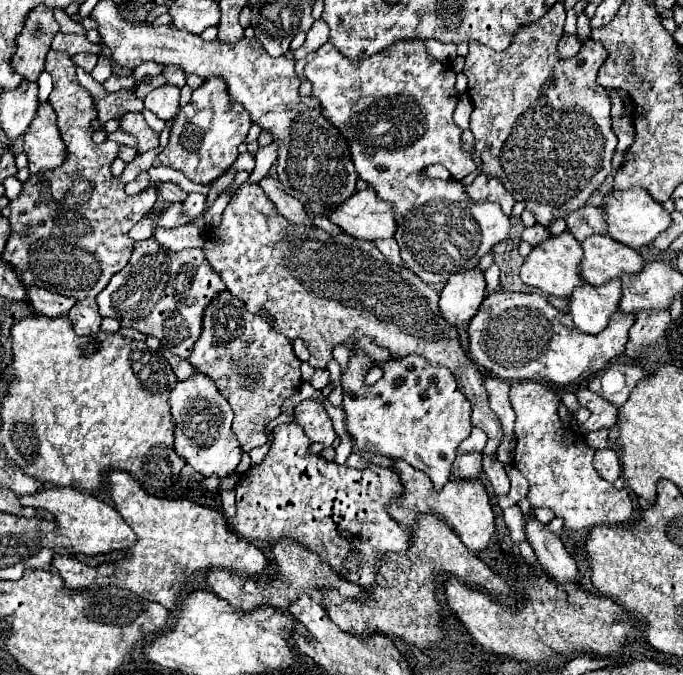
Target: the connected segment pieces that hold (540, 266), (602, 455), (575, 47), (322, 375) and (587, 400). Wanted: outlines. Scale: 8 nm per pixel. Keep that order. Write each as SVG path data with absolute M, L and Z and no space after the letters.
M564 232L560 236L550 236L550 240L546 240L544 244L536 246L530 252L530 256L520 268L520 278L522 282L536 286L550 296L570 298L574 288L586 284L580 276L580 262L582 262L582 246L576 242L576 238L570 232Z
M612 448L598 450L598 456L594 456L594 468L598 468L600 476L614 482L620 476L620 460Z
M564 34L564 36L562 36L562 40L558 42L558 54L560 54L560 58L562 58L562 60L576 56L576 54L578 54L578 50L580 50L580 42L578 42L578 38L576 38L576 36Z
M317 369L310 381L310 384L312 384L312 386L314 386L314 388L316 388L317 390L322 390L329 383L330 383L330 373L327 369Z
M588 388L576 392L576 396L578 396L580 404L586 406L592 412L592 416L588 418L588 422L584 424L586 432L600 430L600 428L614 428L618 424L618 412L620 410L612 402L608 402L602 396L590 392Z

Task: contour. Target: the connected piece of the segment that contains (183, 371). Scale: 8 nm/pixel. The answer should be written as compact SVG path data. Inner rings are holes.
M162 350L162 354L164 354L166 360L170 362L170 366L172 366L174 374L178 376L178 380L188 380L190 376L194 376L194 368L192 368L192 364L190 364L188 360L182 360L182 358L174 356L174 354L168 352L168 350Z

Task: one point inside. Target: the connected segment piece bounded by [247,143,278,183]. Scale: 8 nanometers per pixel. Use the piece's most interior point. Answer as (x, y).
(265, 157)

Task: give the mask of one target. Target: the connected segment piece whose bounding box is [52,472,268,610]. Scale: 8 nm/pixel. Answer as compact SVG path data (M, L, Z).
M110 472L106 486L116 510L132 526L138 540L128 548L128 556L120 562L102 564L96 568L84 566L72 556L56 554L52 566L64 578L66 588L88 588L98 576L106 584L132 590L134 594L160 602L164 608L174 610L182 586L194 572L210 572L212 568L228 568L236 574L260 574L268 568L268 558L250 542L236 538L223 514L212 508L194 504L190 500L168 500L144 494L144 488L128 472Z

